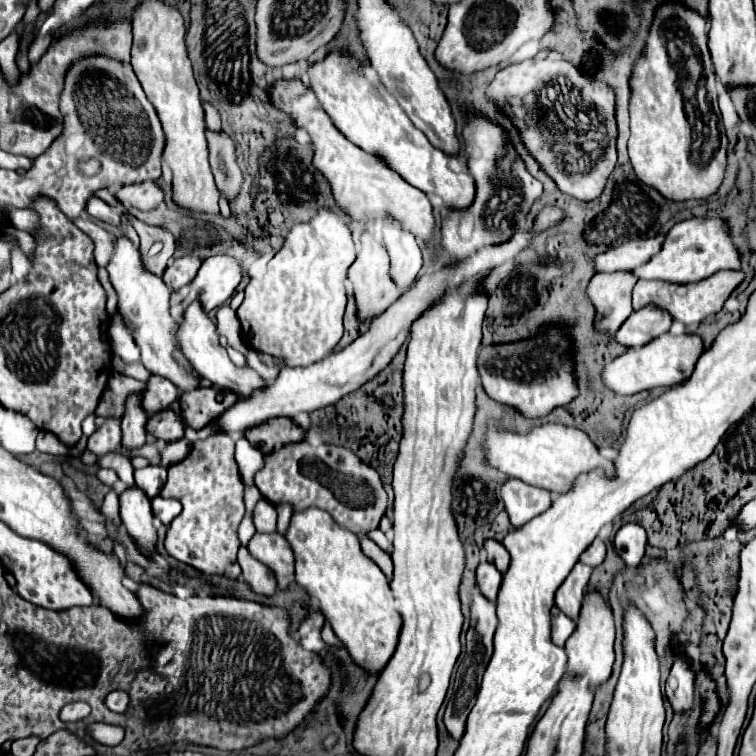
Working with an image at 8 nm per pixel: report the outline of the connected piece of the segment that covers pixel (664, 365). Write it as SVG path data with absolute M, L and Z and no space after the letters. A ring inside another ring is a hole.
M661 335L657 339L653 339L651 343L643 345L643 347L633 347L627 349L623 355L615 357L611 363L607 363L601 371L601 385L611 391L613 395L635 395L639 391L647 391L653 387L671 387L677 385L681 381L685 381L699 355L701 355L701 339L697 335Z

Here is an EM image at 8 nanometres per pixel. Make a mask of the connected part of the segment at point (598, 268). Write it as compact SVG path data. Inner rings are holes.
M663 235L651 239L635 239L625 245L613 247L595 257L595 273L613 273L613 271L633 271L635 267L647 263L663 243Z

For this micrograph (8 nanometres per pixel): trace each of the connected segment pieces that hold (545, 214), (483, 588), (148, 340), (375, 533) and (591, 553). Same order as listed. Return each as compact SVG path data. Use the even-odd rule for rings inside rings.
M545 207L541 213L539 213L539 217L537 217L537 221L535 221L535 231L539 233L539 231L545 231L547 227L551 227L553 223L559 223L563 217L561 217L561 211L559 209L555 209L555 207Z
M487 561L479 563L479 567L477 567L477 587L487 599L491 599L491 601L497 599L501 579L503 579L503 575L497 571L497 567L493 563L487 563Z
M125 235L115 237L115 249L113 249L111 259L105 269L117 291L117 297L119 297L119 313L121 313L127 329L131 331L133 341L137 343L137 347L141 351L143 365L151 373L171 379L181 391L189 391L189 389L197 387L197 377L191 375L189 371L181 369L171 357L173 349L177 349L177 343L175 343L177 323L169 315L169 293L171 291L163 283L163 279L153 275L151 271L145 271L145 263L141 263L139 249Z
M373 529L373 531L369 531L369 535L367 535L371 541L375 541L383 551L389 551L389 547L391 547L391 541L387 539L387 535L381 531L381 529Z
M597 537L597 539L591 543L589 551L585 551L585 555L581 557L581 563L585 561L587 565L597 567L597 565L603 563L603 559L605 559L605 543L603 543L601 537Z

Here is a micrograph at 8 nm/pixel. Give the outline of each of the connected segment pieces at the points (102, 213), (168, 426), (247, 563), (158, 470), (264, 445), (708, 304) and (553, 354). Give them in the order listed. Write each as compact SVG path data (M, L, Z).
M99 197L89 199L87 213L97 217L97 219L101 219L101 221L105 221L105 223L111 223L111 225L117 225L117 227L121 225L121 217L117 213L113 213L113 209L103 199L99 199Z
M173 407L165 409L165 411L157 411L147 425L147 431L153 433L157 439L163 441L175 441L181 439L185 433L185 421L181 417L179 411L175 411Z
M239 547L239 565L243 569L245 581L251 585L251 589L255 593L261 593L261 595L275 593L275 589L277 589L275 573L265 563L255 559L247 547Z
M147 465L143 469L135 469L135 483L147 493L149 499L159 495L165 479L167 479L167 469L161 465Z
M275 417L269 419L253 429L249 429L245 433L245 437L257 447L261 449L265 455L269 455L277 443L279 445L289 445L289 443L299 443L303 441L307 435L307 429L299 427L293 419L289 417Z
M717 271L709 279L701 279L697 283L687 283L687 285L675 285L665 281L637 281L633 287L633 309L639 311L639 307L653 303L671 313L671 317L675 321L681 321L683 325L699 325L709 315L715 315L723 309L725 299L741 281L743 281L743 271Z
M555 329L551 335L541 335L539 339L485 347L479 351L477 359L481 385L491 399L515 407L525 417L543 417L553 407L565 405L577 395L571 375L573 363L567 353L567 339L563 339L563 335L555 335Z

